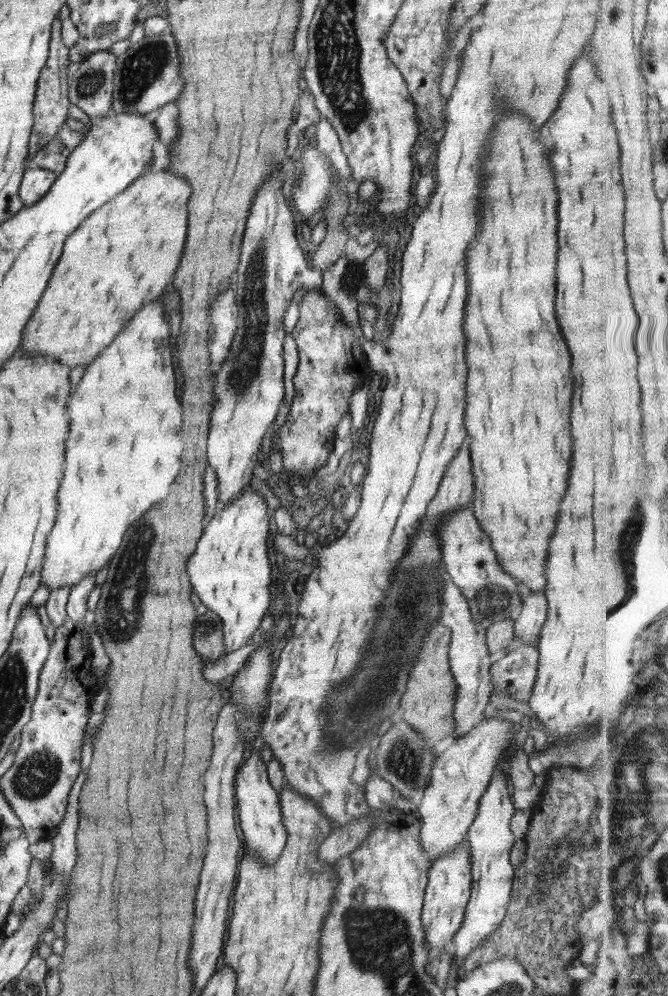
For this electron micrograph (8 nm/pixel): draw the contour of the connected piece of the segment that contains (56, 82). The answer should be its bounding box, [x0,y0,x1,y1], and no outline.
[26,15,71,168]

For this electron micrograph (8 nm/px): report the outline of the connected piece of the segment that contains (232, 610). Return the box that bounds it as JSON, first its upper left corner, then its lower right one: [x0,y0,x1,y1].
[187,484,272,654]

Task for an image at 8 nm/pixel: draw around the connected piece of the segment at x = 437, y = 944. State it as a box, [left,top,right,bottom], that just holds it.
[421,840,472,952]

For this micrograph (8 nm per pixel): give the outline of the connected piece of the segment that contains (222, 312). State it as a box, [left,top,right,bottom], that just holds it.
[207,287,238,368]

